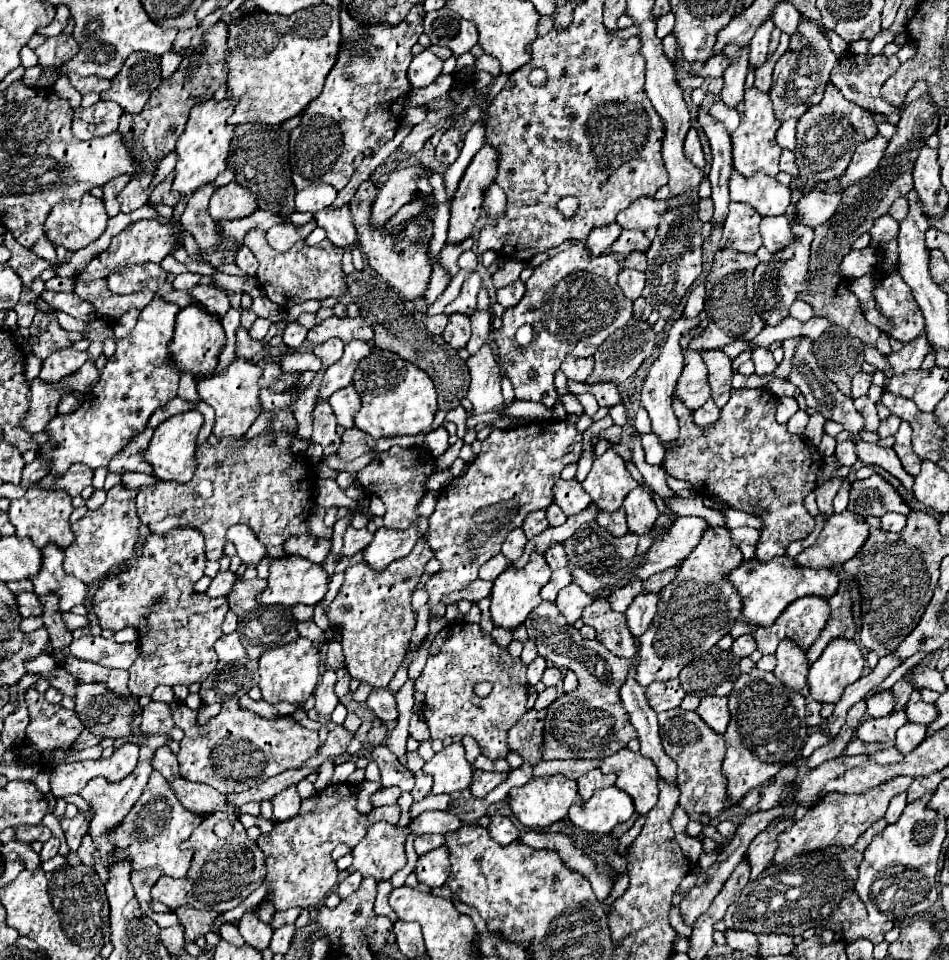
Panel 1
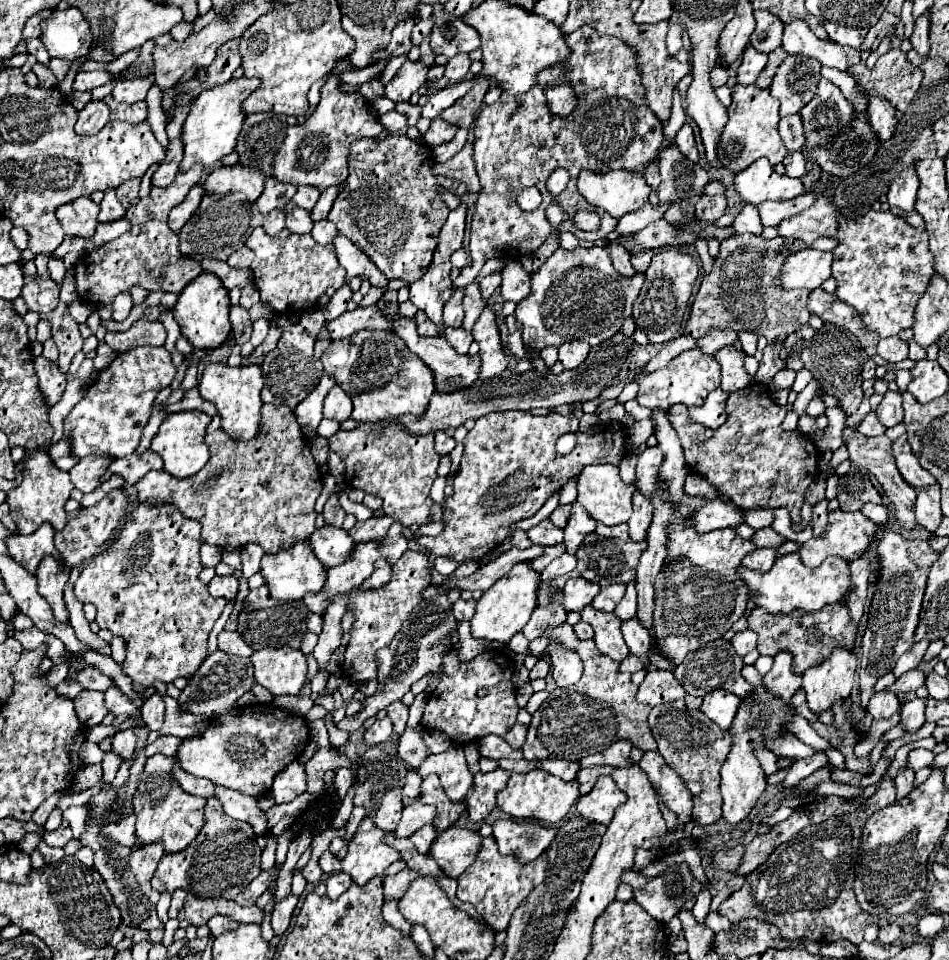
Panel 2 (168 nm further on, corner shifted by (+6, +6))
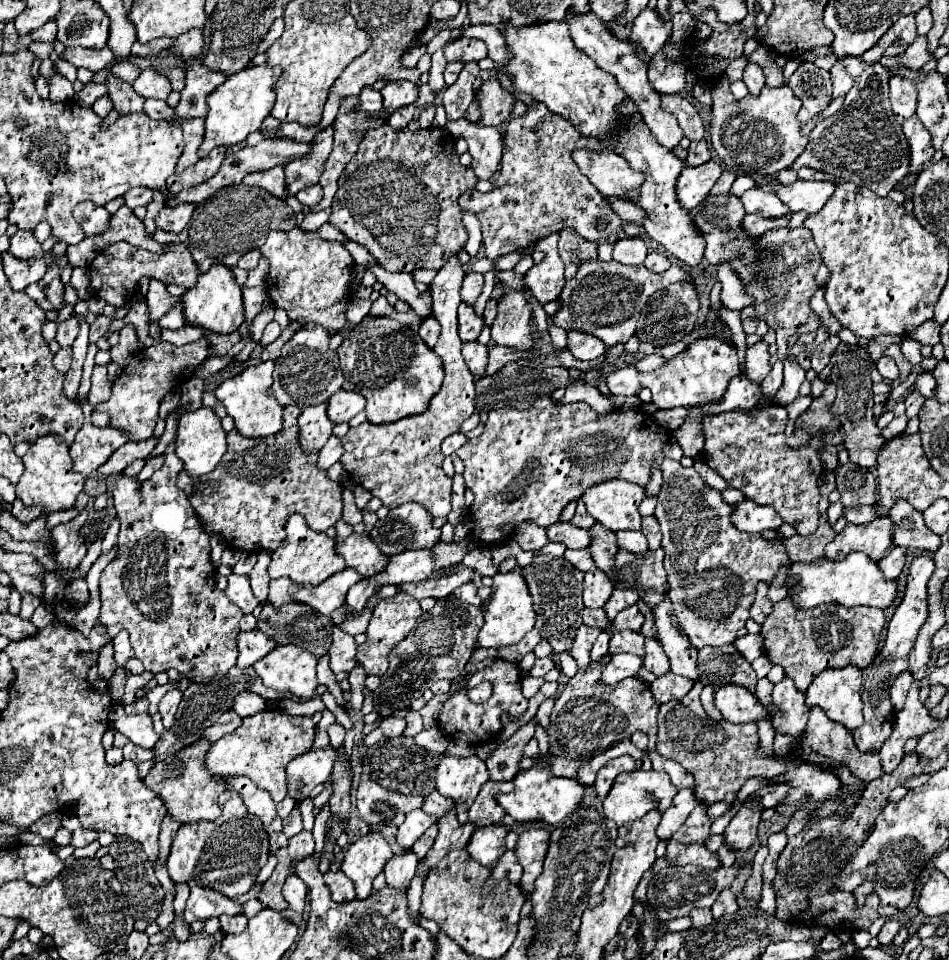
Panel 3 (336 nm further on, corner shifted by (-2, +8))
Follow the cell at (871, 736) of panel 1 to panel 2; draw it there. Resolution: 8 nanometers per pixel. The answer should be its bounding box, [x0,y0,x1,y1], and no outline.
[867,692,901,720]

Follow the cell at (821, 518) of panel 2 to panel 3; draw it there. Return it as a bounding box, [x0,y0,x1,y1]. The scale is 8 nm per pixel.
[783,514,835,562]

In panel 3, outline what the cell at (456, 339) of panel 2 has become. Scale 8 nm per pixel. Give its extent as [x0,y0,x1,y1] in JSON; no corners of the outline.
[463,342,487,380]

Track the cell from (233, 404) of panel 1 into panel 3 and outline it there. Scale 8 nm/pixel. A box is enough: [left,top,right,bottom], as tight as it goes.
[215,360,283,438]

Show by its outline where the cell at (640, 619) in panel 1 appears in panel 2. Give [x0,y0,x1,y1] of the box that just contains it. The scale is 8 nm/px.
[621,616,651,668]

